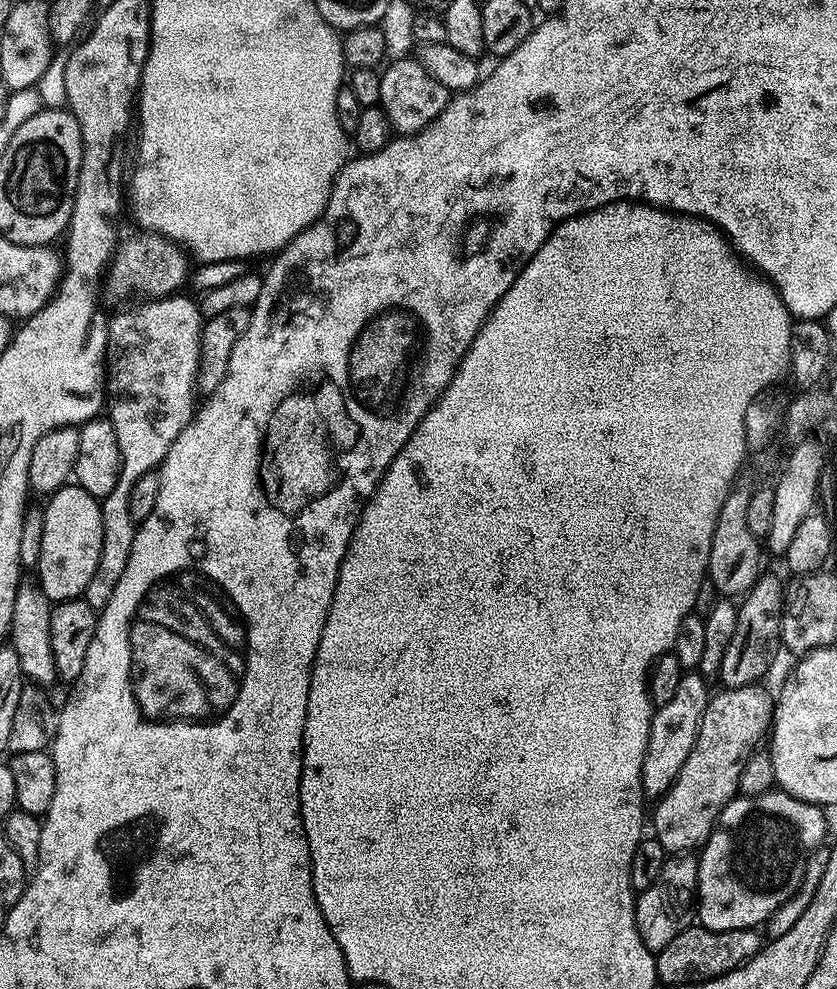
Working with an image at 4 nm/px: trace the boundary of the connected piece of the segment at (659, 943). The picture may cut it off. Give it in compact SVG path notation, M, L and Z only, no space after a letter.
M672 854L665 859L662 874L645 892L636 898L636 929L644 945L654 954L660 952L678 934L686 931L694 920L694 909L697 907L696 875L698 860L692 854Z

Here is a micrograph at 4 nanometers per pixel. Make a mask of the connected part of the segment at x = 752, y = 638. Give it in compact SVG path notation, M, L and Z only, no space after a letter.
M761 575L754 587L739 601L737 629L734 638L722 659L719 679L724 688L741 688L747 684L763 681L768 667L776 660L776 651L781 651L780 620L784 616L785 581L776 576Z

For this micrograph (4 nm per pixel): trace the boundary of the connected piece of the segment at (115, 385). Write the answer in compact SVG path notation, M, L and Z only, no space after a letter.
M173 294L162 300L150 300L141 305L141 308L132 308L129 312L124 312L113 320L111 317L107 321L106 416L112 421L118 438L121 467L114 490L110 490L110 494L100 500L98 570L92 572L90 586L84 588L82 597L90 607L97 610L103 610L110 602L110 594L114 594L114 586L118 586L118 578L122 578L126 562L130 562L130 550L134 546L138 527L137 521L133 520L130 514L130 490L134 482L142 478L142 474L159 469L170 446L174 446L174 438L182 434L182 430L192 421L194 415L192 392L197 391L196 372L200 368L200 305L195 299L187 300L184 294Z

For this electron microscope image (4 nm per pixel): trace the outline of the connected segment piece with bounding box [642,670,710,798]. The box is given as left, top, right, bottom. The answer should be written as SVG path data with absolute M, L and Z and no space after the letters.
M689 671L681 675L674 698L670 698L668 704L661 704L655 709L650 726L650 738L642 762L642 786L645 797L664 796L678 778L682 766L686 766L686 758L690 758L690 750L694 750L696 745L702 714L706 714L706 706L710 699L708 688L709 681L705 680L699 671Z

